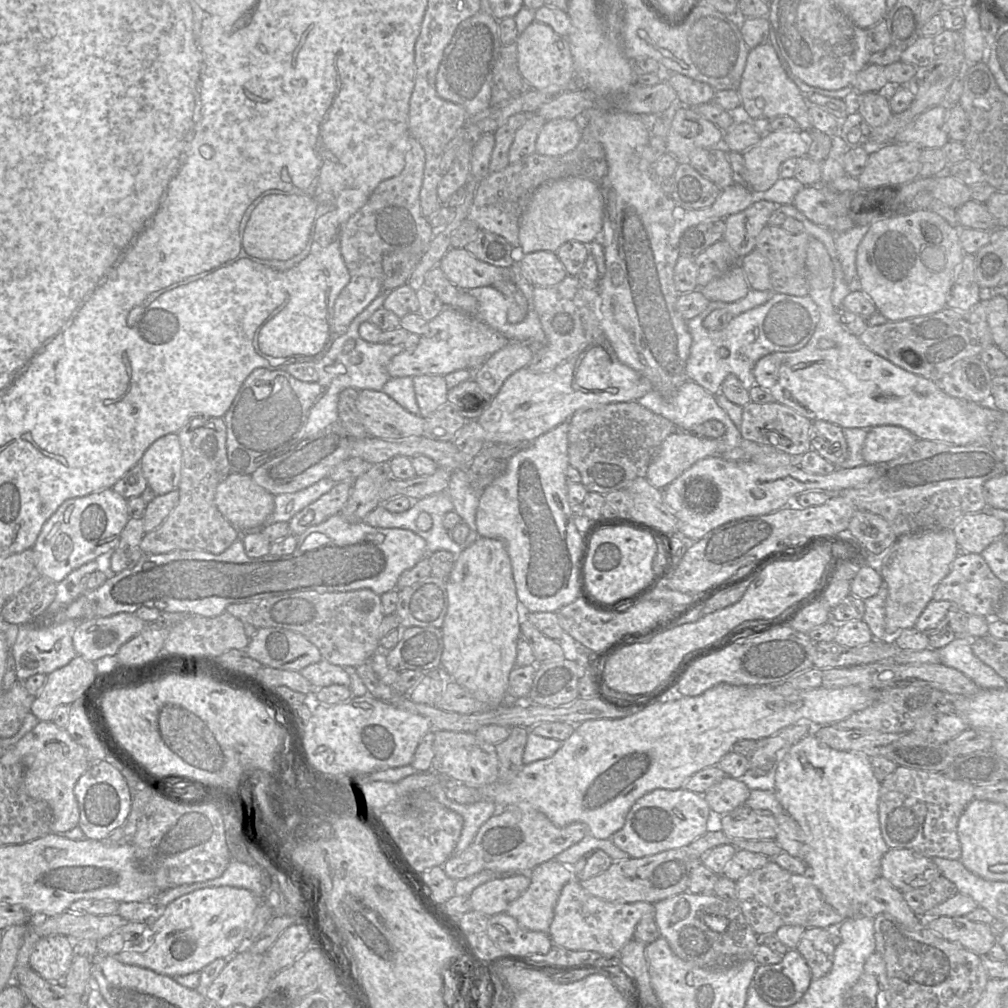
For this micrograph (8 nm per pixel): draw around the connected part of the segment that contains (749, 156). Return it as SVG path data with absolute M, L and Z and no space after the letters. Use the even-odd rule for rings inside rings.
M769 131L753 147L743 153L744 181L756 195L770 189L780 178L782 163L808 154L807 132Z

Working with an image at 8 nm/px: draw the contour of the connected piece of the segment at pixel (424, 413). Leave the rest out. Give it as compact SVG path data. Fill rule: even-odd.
M420 375L412 377L417 404L421 417L428 418L439 407L448 402L448 387L441 375Z

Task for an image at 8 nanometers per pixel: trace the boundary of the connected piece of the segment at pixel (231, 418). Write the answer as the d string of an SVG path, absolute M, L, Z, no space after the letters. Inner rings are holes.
M392 290L382 291L360 314L358 314L348 327L345 334L340 335L332 343L323 358L315 362L318 373L316 382L304 382L291 376L285 370L268 370L258 368L253 370L244 380L228 411L222 417L226 424L226 449L230 464L230 472L240 475L251 475L257 468L278 456L292 446L312 437L330 424L337 422L339 394L346 388L355 388L357 391L381 391L384 384L391 378L387 372L390 360L402 353L403 345L388 345L371 343L363 340L359 335L359 326L369 321L374 312L383 306L385 299ZM354 340L355 348L345 353L343 347L347 341Z

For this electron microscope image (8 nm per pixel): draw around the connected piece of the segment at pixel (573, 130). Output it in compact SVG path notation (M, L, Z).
M552 119L541 128L535 151L545 156L563 156L575 149L581 137L582 131L574 119Z

